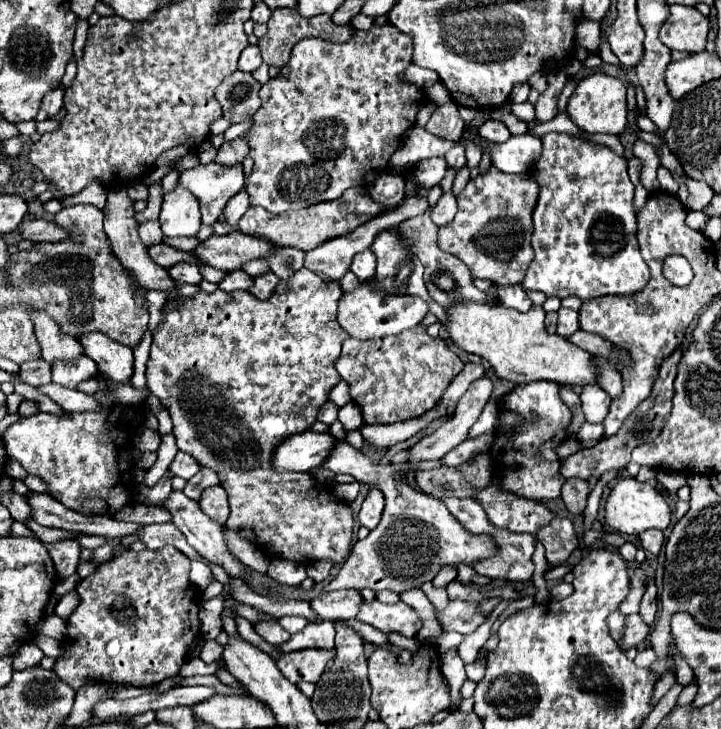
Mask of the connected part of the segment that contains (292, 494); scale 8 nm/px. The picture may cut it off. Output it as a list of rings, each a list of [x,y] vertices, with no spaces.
[[[301,268],[299,272],[295,272],[289,280],[281,280],[277,284],[277,288],[273,290],[269,300],[259,300],[253,294],[245,292],[245,290],[233,290],[233,292],[223,292],[223,290],[215,290],[211,294],[207,292],[197,292],[195,296],[181,296],[177,300],[167,300],[161,308],[163,312],[163,320],[159,324],[159,328],[153,334],[153,344],[151,344],[151,354],[149,354],[149,362],[147,362],[147,388],[151,390],[151,394],[155,394],[161,404],[169,410],[169,416],[173,420],[173,436],[177,440],[177,448],[181,452],[191,454],[201,466],[211,468],[217,476],[219,476],[219,484],[227,490],[229,494],[229,506],[231,506],[231,516],[227,520],[227,528],[235,530],[241,538],[245,538],[247,542],[255,544],[265,556],[275,556],[275,558],[283,558],[283,560],[291,560],[295,564],[311,564],[315,560],[331,560],[331,562],[341,562],[347,554],[349,554],[349,546],[351,546],[351,538],[353,538],[353,516],[351,516],[351,506],[341,502],[339,498],[333,496],[331,486],[327,484],[319,484],[309,472],[277,472],[271,466],[271,458],[275,452],[275,446],[279,446],[279,442],[283,442],[287,436],[291,434],[299,434],[309,430],[315,422],[317,422],[317,412],[323,406],[323,402],[329,400],[329,392],[341,382],[339,372],[335,370],[335,360],[341,354],[341,342],[348,338],[349,334],[339,326],[337,322],[337,304],[343,296],[343,290],[339,286],[337,280],[323,280],[321,276],[313,274],[307,268]]]

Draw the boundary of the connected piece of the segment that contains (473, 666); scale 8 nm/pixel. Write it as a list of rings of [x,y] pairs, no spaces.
[[[475,660],[471,664],[465,664],[467,670],[467,678],[473,682],[479,682],[479,678],[483,678],[483,670],[485,670],[485,662],[483,660]]]

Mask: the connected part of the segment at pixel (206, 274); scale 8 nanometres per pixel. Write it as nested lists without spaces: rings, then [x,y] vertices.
[[[203,264],[203,268],[201,268],[201,274],[203,274],[203,280],[207,280],[207,282],[221,282],[223,278],[225,278],[225,270],[217,270],[217,268],[211,268],[211,266],[205,266]]]

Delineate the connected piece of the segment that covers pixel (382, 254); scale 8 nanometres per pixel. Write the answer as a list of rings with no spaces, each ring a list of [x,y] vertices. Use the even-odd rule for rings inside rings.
[[[395,228],[391,230],[383,230],[373,246],[371,246],[371,252],[375,254],[377,258],[377,272],[373,276],[373,288],[375,290],[381,290],[385,294],[395,294],[395,296],[403,296],[403,294],[417,294],[421,296],[427,304],[429,304],[429,312],[433,316],[437,316],[439,322],[445,322],[445,308],[439,306],[433,298],[429,298],[427,294],[427,288],[425,288],[425,282],[423,282],[423,266],[417,258],[413,258],[407,250],[403,250],[401,246],[401,238],[399,238],[399,232]]]

